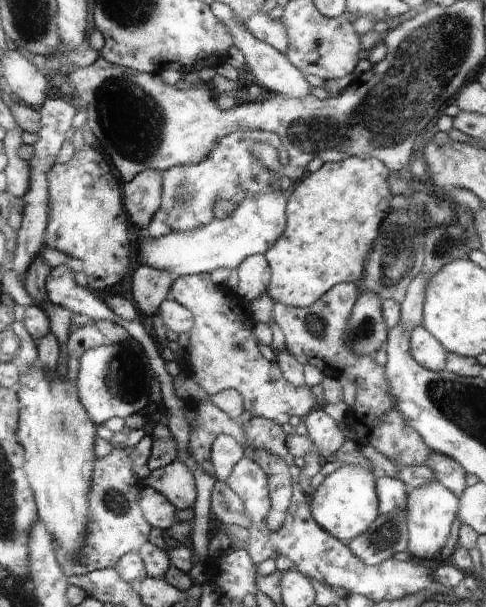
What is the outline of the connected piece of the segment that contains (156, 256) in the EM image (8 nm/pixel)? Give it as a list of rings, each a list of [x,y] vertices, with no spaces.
[[[265,192],[263,195],[245,197],[229,219],[214,219],[201,229],[169,233],[161,239],[148,236],[140,242],[139,255],[143,264],[168,271],[174,277],[211,273],[216,269],[235,269],[249,256],[264,254],[284,235],[287,227],[287,192]]]

